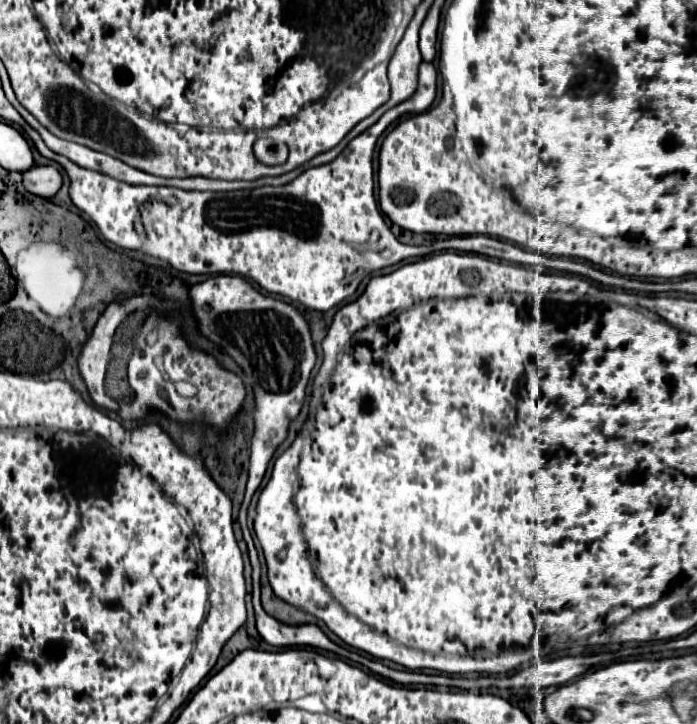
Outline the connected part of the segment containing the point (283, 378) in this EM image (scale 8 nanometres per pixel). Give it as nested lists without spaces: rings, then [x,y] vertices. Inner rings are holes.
[[[220,274],[216,278],[210,278],[202,284],[192,286],[190,298],[192,298],[194,316],[198,320],[200,332],[208,340],[222,344],[222,348],[242,366],[246,380],[254,382],[252,388],[254,388],[254,398],[256,398],[256,410],[254,410],[256,432],[254,432],[254,438],[251,441],[250,472],[248,472],[246,491],[239,510],[238,522],[242,529],[243,539],[247,544],[252,566],[252,604],[256,629],[270,646],[278,646],[278,648],[312,646],[312,648],[334,652],[334,654],[338,654],[350,662],[362,664],[370,670],[372,658],[366,658],[358,652],[352,652],[352,650],[346,650],[346,648],[334,644],[332,640],[328,640],[328,636],[316,624],[290,626],[290,624],[284,624],[284,622],[280,622],[280,620],[276,620],[264,612],[261,604],[261,564],[247,525],[248,507],[254,492],[262,484],[268,462],[272,460],[276,448],[286,440],[290,422],[300,414],[302,404],[304,404],[306,388],[310,382],[310,372],[316,364],[316,350],[314,350],[312,336],[310,336],[310,326],[298,308],[294,308],[292,304],[282,302],[278,298],[260,294],[242,276]]]

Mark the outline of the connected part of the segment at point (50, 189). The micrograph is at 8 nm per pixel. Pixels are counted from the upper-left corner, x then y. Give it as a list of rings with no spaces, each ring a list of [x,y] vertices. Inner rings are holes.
[[[34,166],[22,174],[24,188],[36,196],[52,198],[62,188],[62,174],[54,166]]]

